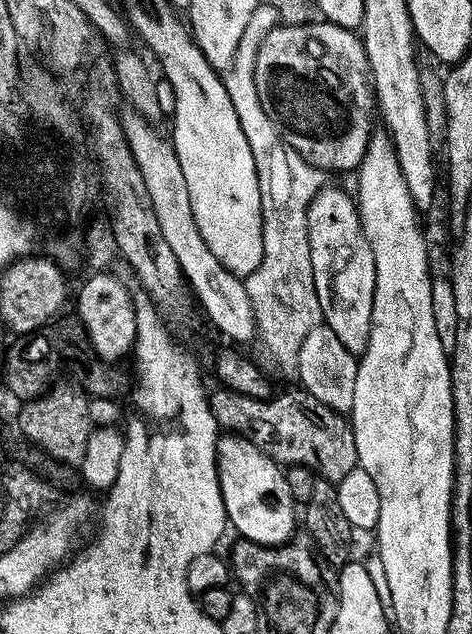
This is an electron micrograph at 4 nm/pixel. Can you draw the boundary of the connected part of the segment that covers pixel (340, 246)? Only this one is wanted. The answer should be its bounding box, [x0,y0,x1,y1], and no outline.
[307,187,378,355]

